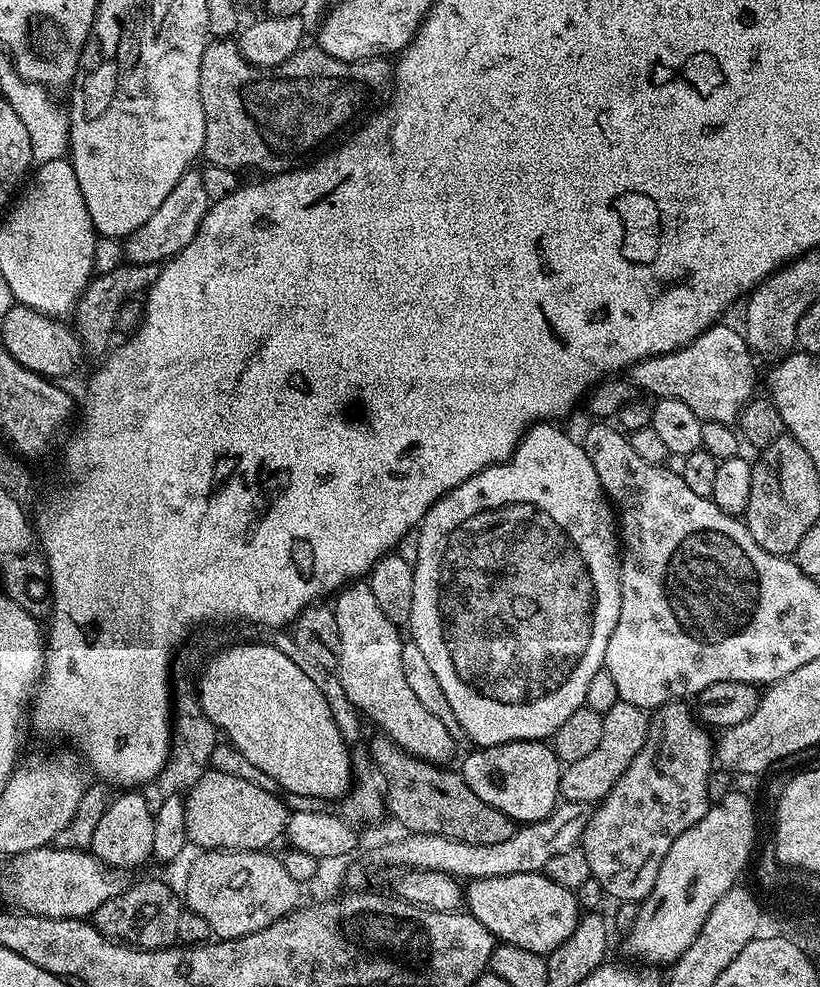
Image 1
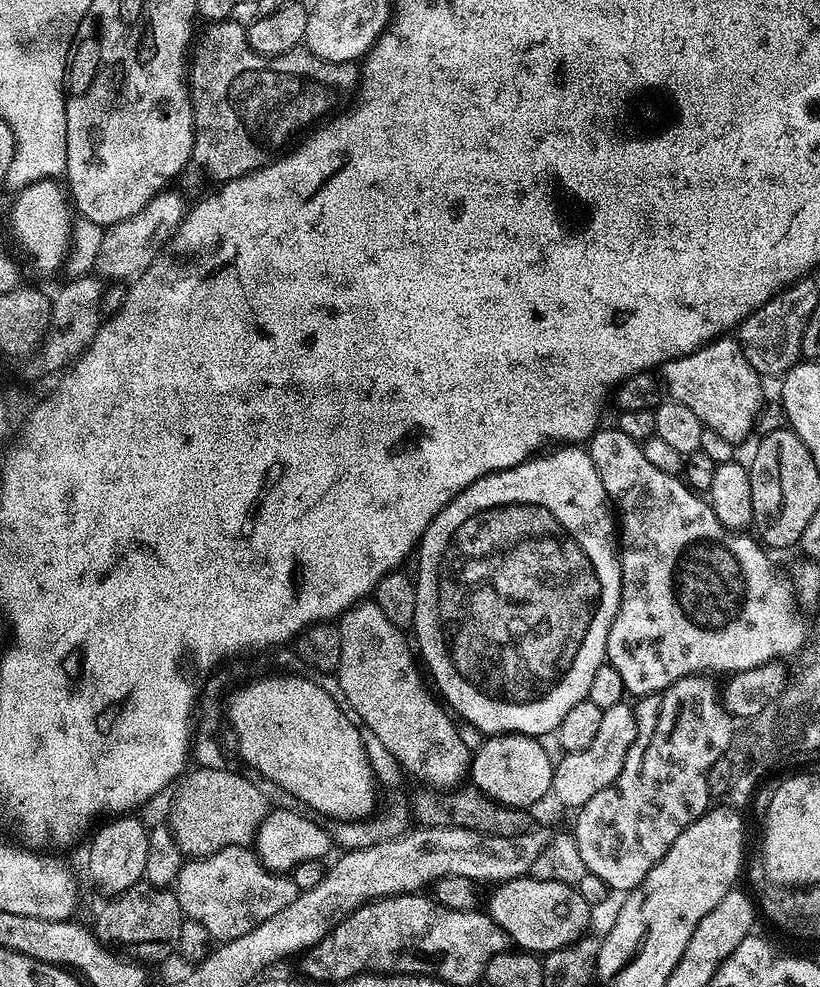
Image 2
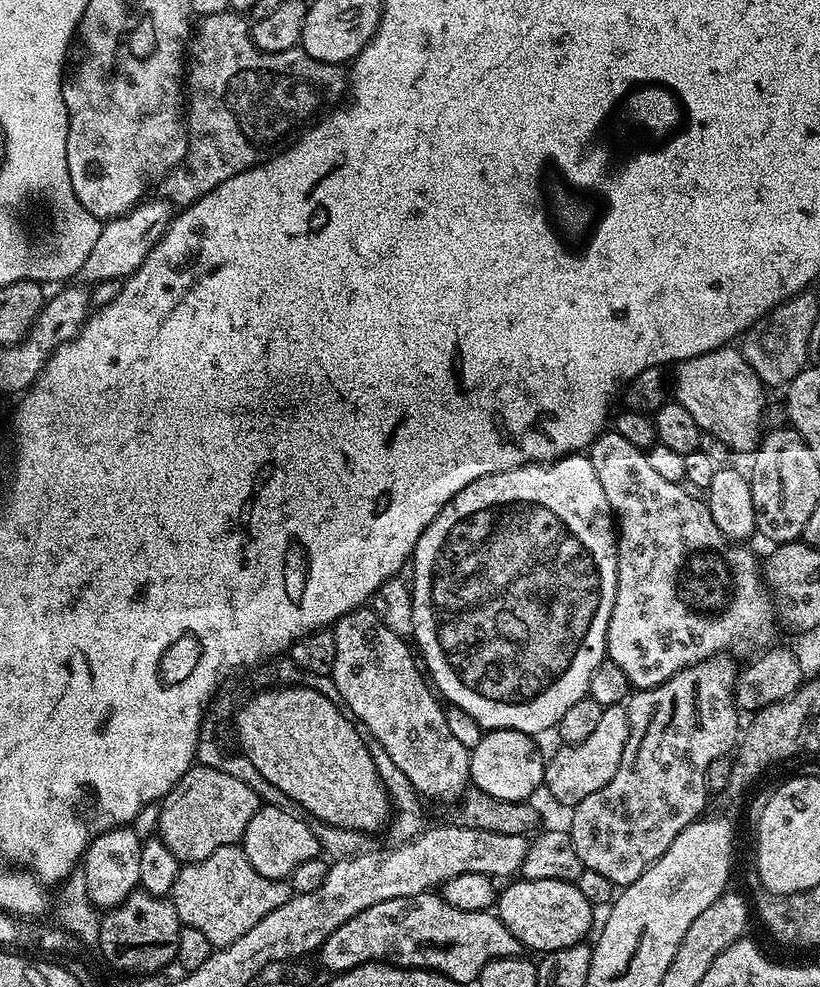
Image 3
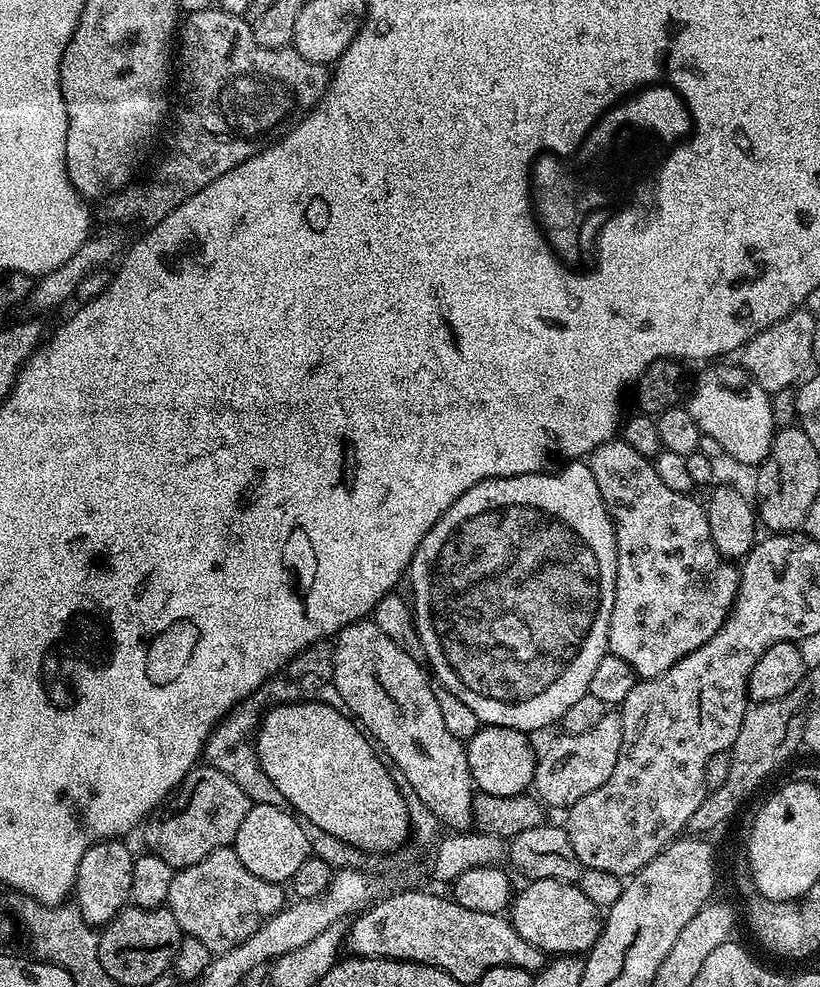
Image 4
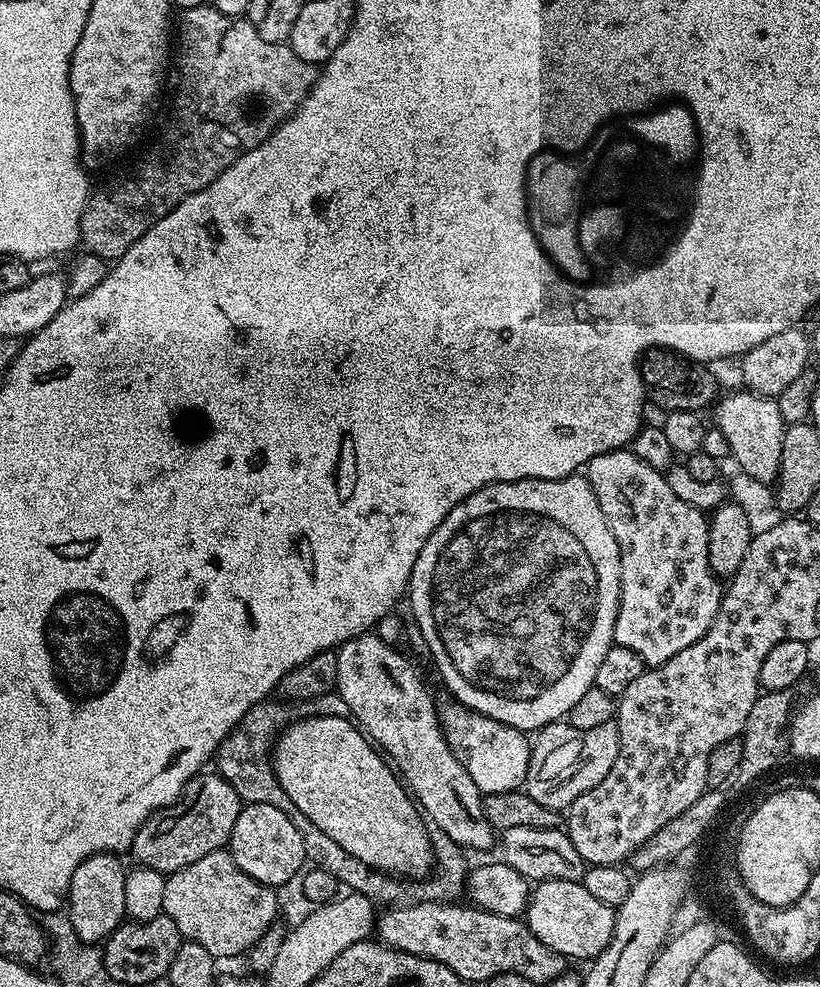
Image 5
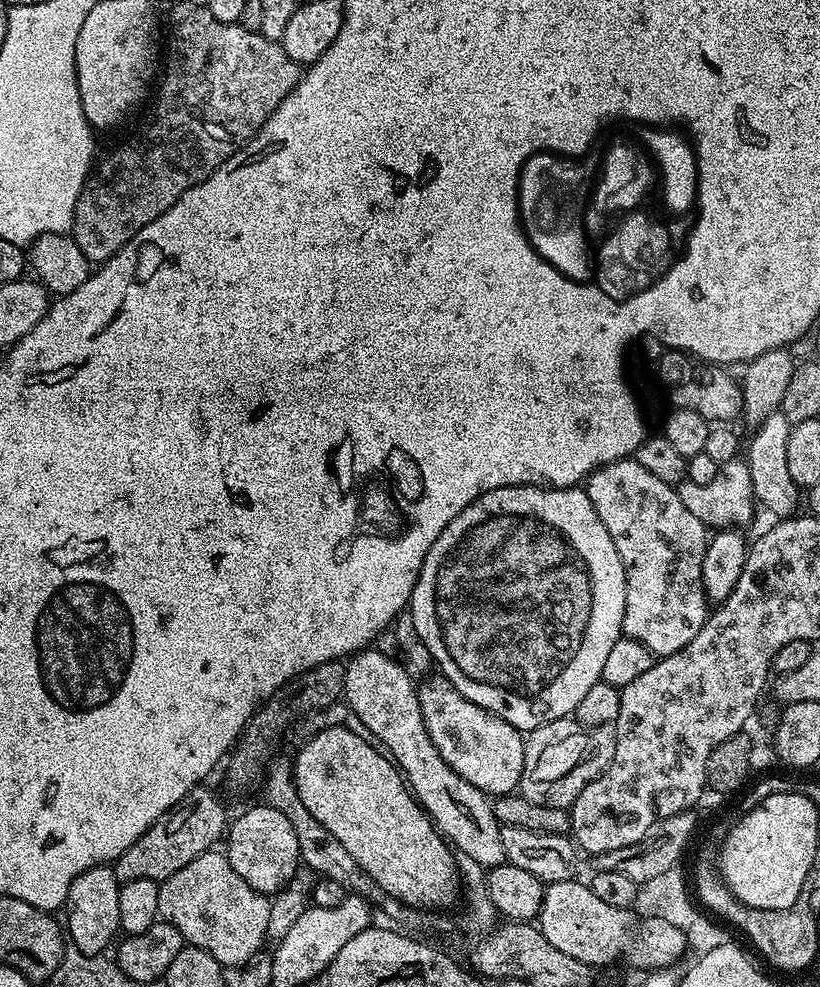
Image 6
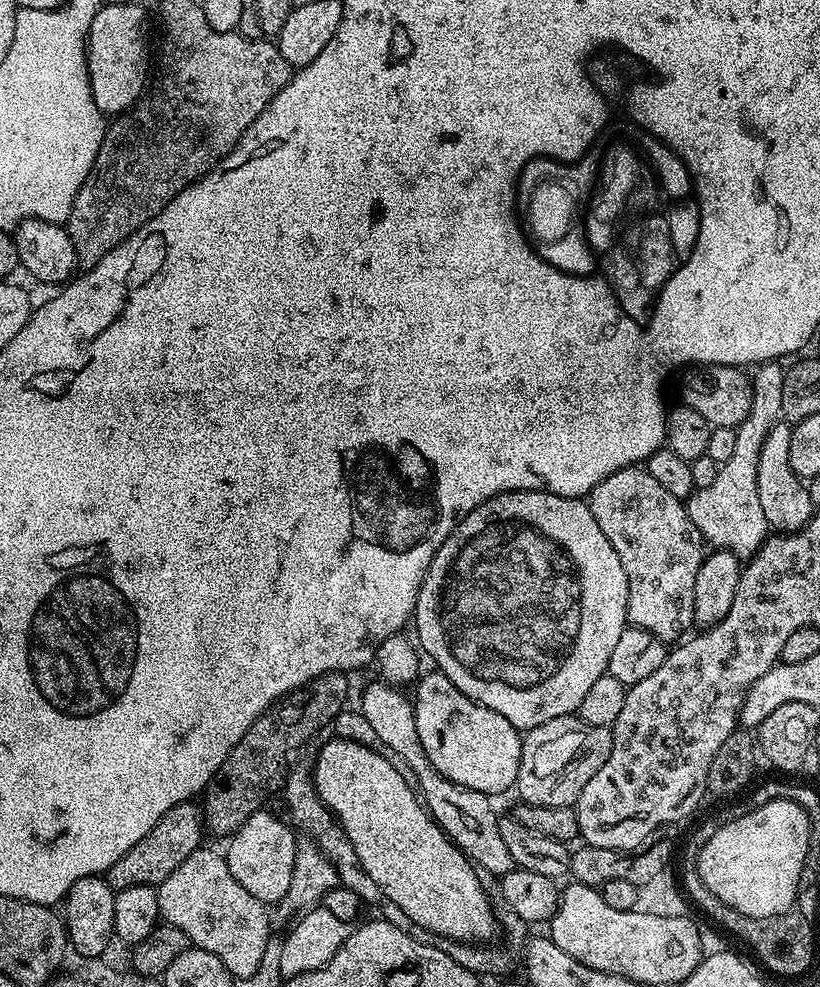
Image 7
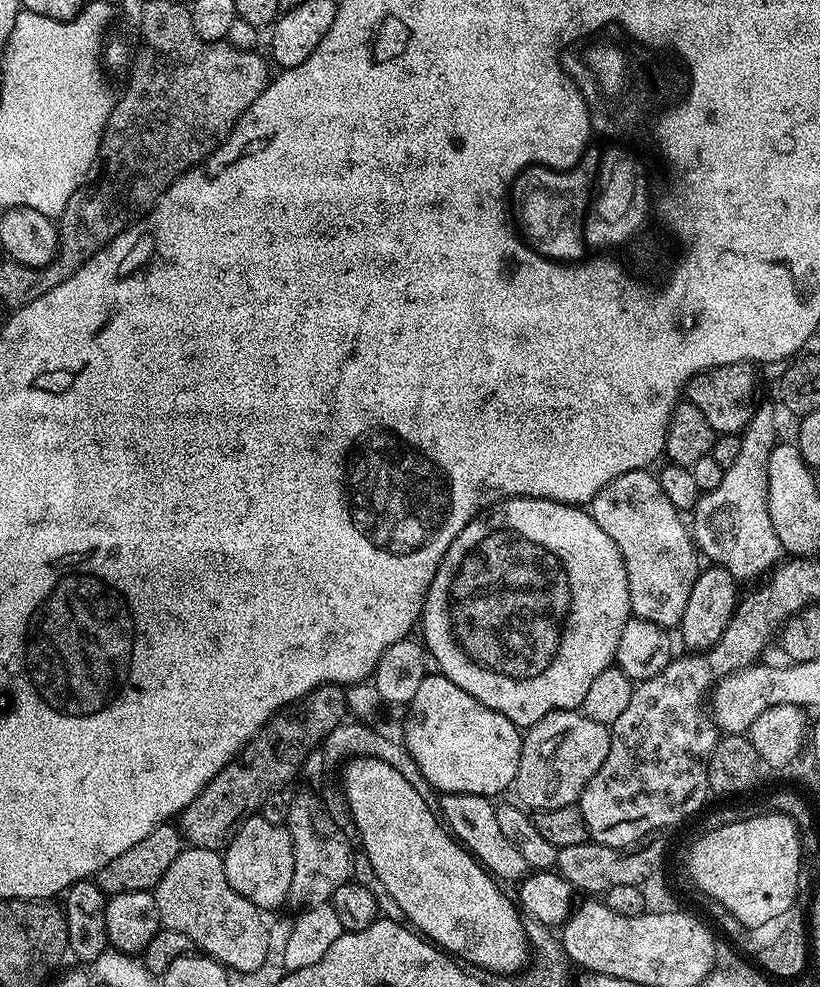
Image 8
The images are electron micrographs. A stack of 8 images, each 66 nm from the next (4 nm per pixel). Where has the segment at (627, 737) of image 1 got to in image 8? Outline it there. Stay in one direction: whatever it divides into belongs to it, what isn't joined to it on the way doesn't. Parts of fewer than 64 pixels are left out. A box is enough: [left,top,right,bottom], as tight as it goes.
[514,710,611,810]

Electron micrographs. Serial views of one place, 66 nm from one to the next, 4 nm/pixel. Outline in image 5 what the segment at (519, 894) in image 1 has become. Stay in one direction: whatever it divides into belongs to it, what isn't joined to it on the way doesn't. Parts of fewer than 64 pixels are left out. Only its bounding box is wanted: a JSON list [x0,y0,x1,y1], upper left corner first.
[526,880,616,962]

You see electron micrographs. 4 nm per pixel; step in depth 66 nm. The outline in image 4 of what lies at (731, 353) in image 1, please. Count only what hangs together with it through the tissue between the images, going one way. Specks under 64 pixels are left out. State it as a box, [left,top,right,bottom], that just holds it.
[686,362,778,466]

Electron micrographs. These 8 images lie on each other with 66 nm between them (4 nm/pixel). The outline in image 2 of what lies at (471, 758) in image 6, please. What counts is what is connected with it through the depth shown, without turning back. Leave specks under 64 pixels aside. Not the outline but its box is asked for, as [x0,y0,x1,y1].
[470,734,553,809]

